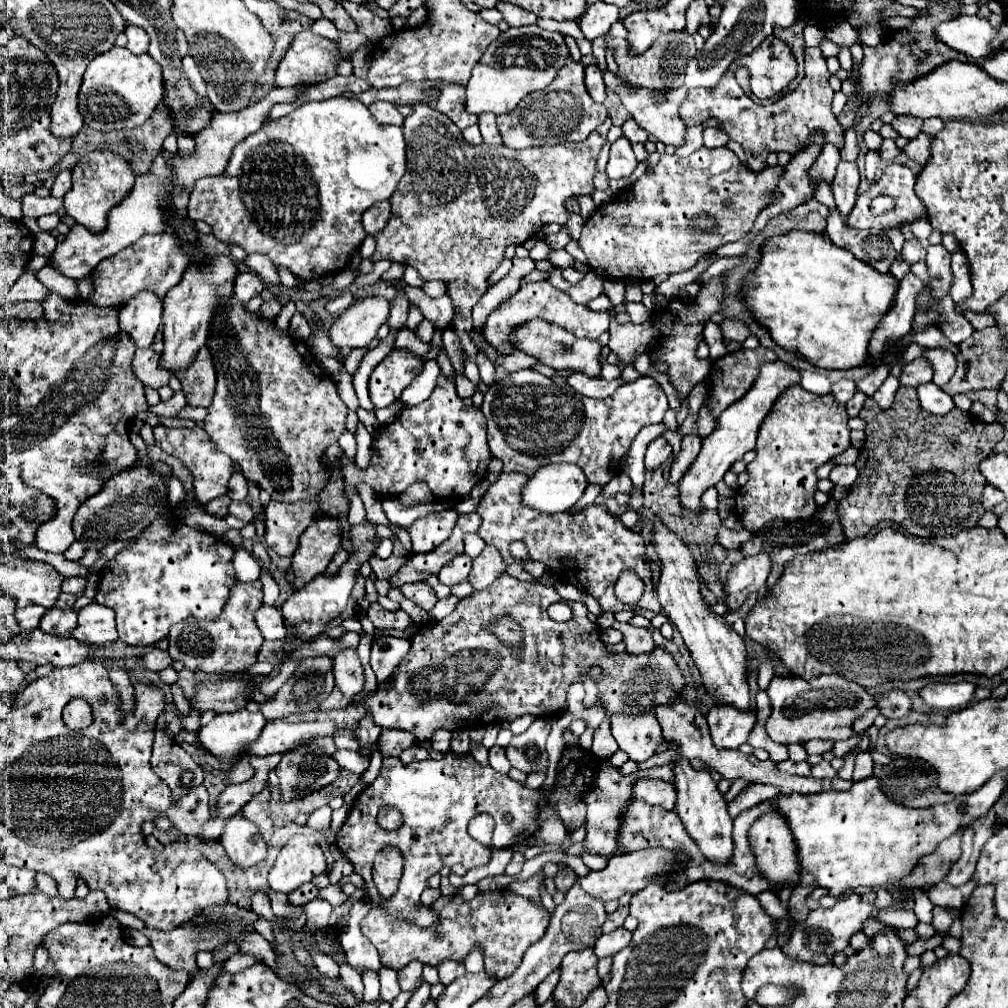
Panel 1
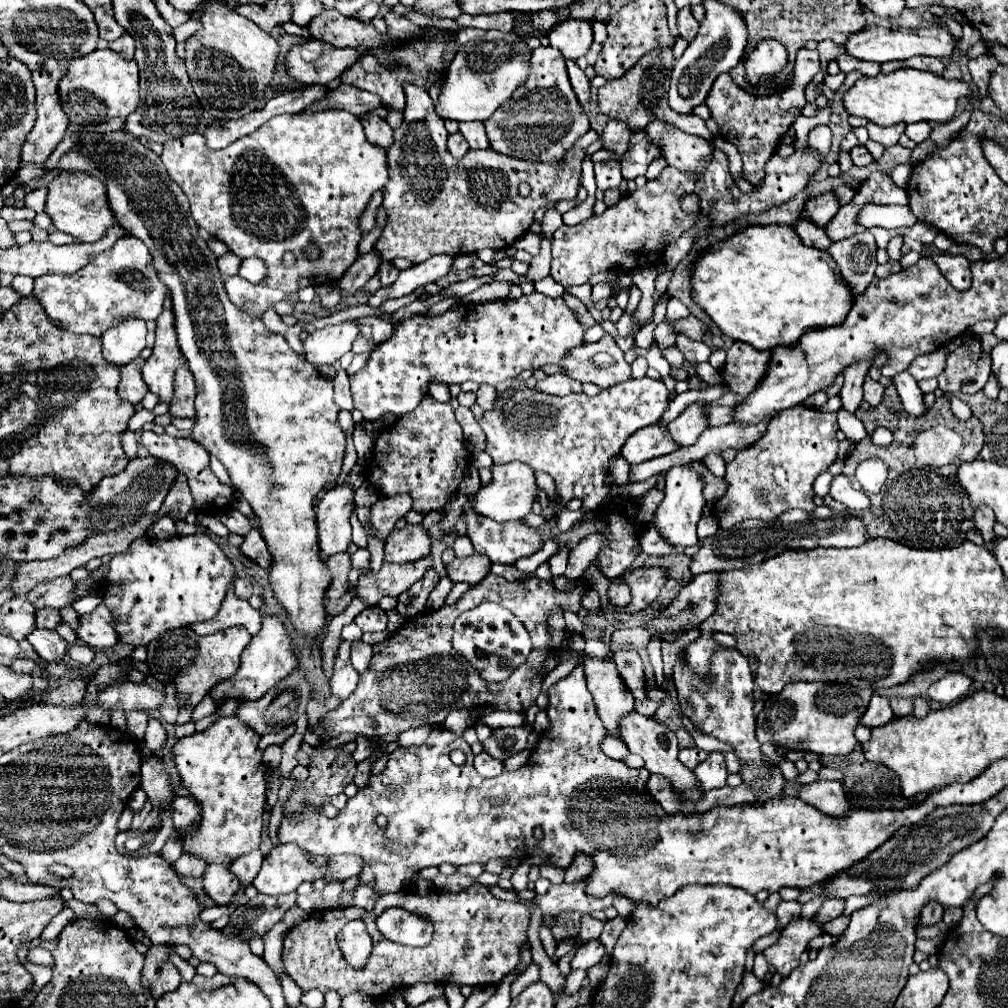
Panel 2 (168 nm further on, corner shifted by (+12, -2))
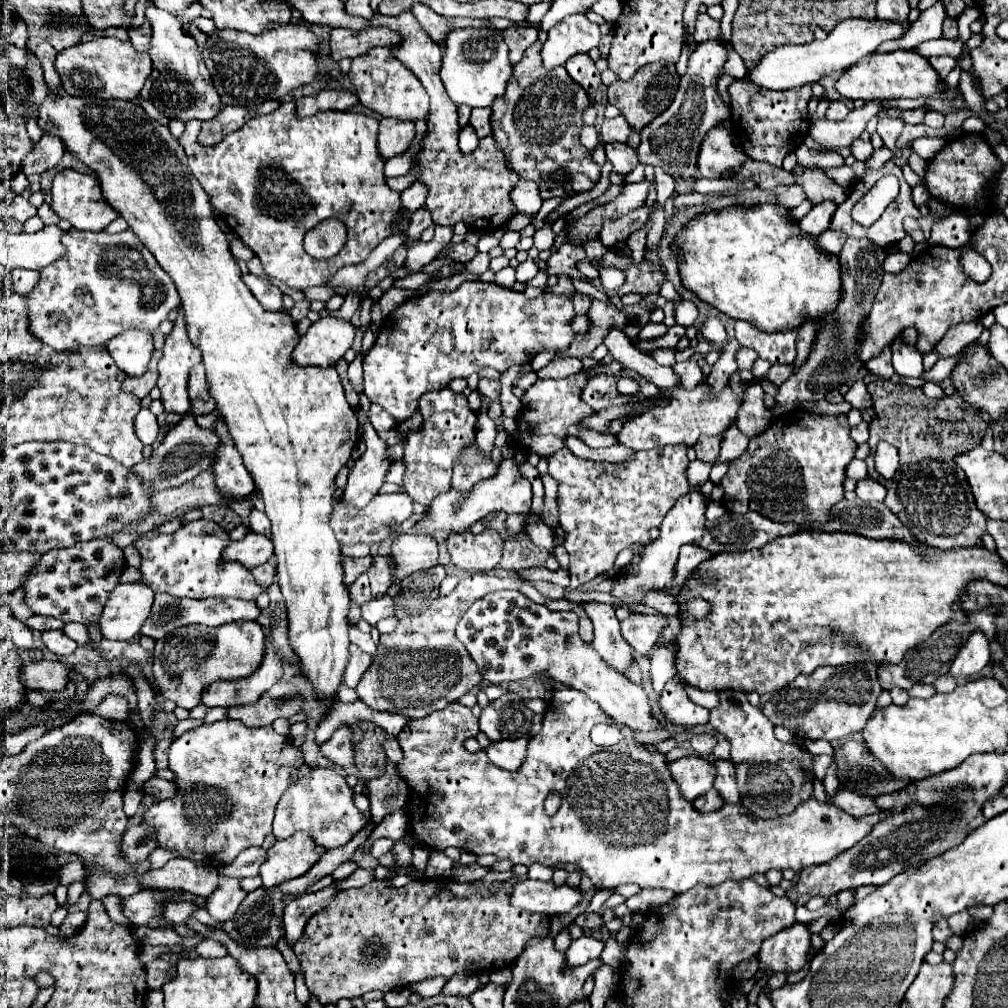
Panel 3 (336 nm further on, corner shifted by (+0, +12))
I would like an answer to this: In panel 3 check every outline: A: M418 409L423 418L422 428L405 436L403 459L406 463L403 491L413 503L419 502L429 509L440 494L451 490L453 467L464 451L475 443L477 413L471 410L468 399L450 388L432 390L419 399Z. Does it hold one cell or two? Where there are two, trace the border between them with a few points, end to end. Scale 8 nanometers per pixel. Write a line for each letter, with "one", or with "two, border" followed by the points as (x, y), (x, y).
A: one

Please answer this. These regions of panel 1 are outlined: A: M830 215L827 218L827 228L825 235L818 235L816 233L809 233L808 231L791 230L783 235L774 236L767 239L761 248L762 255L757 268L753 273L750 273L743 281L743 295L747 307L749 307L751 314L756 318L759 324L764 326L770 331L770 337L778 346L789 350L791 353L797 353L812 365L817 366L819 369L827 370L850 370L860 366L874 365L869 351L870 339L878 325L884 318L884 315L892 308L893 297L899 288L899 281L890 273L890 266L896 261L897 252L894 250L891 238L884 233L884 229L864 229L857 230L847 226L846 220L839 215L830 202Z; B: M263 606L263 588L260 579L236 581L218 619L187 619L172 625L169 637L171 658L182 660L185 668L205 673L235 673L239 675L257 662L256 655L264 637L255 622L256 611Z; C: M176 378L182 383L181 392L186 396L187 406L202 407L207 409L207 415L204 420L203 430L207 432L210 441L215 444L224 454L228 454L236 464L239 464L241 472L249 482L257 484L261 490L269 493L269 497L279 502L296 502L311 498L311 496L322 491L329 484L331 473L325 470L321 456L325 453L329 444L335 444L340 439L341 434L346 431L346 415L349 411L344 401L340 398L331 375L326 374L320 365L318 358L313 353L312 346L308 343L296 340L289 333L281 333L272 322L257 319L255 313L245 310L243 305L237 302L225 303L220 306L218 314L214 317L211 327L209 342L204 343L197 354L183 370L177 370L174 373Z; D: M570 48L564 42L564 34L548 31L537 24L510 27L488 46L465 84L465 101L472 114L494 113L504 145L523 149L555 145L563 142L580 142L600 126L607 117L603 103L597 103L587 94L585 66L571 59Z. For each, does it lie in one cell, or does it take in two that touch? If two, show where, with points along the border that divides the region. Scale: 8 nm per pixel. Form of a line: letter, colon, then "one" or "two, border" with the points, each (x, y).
A: two, border (824, 235), (836, 245), (848, 249), (862, 261), (875, 267), (880, 272), (889, 271)
B: one
C: two, border (207, 342), (216, 374), (213, 397), (207, 408)
D: two, border (570, 59), (548, 85), (528, 94), (510, 112), (497, 115)

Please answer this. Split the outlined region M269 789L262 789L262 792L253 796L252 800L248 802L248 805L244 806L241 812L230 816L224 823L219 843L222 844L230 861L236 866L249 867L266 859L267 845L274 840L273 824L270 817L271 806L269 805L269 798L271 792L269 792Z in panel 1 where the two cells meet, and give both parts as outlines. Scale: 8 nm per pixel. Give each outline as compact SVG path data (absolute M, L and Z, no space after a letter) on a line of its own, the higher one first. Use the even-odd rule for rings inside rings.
M270 788L262 789L262 792L259 792L255 796L252 797L252 800L248 802L248 805L244 806L241 814L244 817L254 822L258 828L261 836L261 841L270 844L273 842L273 829L272 829L272 821L270 817L270 808L269 798Z
M241 812L224 823L219 839L230 861L239 867L249 867L266 859L267 843L261 841L258 826Z

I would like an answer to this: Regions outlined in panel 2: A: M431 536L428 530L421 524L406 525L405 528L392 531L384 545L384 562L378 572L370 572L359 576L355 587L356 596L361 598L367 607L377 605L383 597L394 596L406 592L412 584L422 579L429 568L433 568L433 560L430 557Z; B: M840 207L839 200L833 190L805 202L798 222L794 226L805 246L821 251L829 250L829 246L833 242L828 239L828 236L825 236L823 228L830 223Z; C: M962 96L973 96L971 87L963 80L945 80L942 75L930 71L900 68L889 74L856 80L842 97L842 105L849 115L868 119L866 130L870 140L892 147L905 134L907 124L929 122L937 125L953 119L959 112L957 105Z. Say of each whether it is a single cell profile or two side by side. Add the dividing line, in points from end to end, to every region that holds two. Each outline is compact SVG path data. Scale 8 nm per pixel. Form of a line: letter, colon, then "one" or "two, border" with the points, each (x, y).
A: two, border (429, 555), (414, 562), (384, 562)
B: two, border (798, 222), (806, 218), (822, 229)
C: two, border (869, 122), (872, 121), (879, 125), (891, 125), (902, 122), (905, 125)

